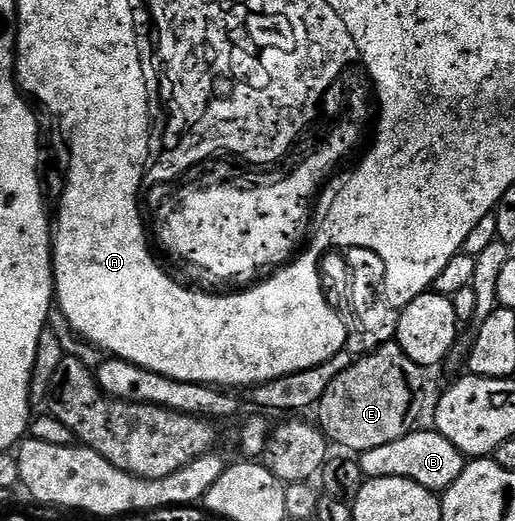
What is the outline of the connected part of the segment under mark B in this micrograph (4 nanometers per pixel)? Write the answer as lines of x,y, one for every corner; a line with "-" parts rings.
434,428
428,430
412,429
401,440
393,444
385,444
381,448
364,450
357,458
364,479
372,478
408,478
421,488
429,488
436,492
446,492
463,474
465,456
445,436
441,436

